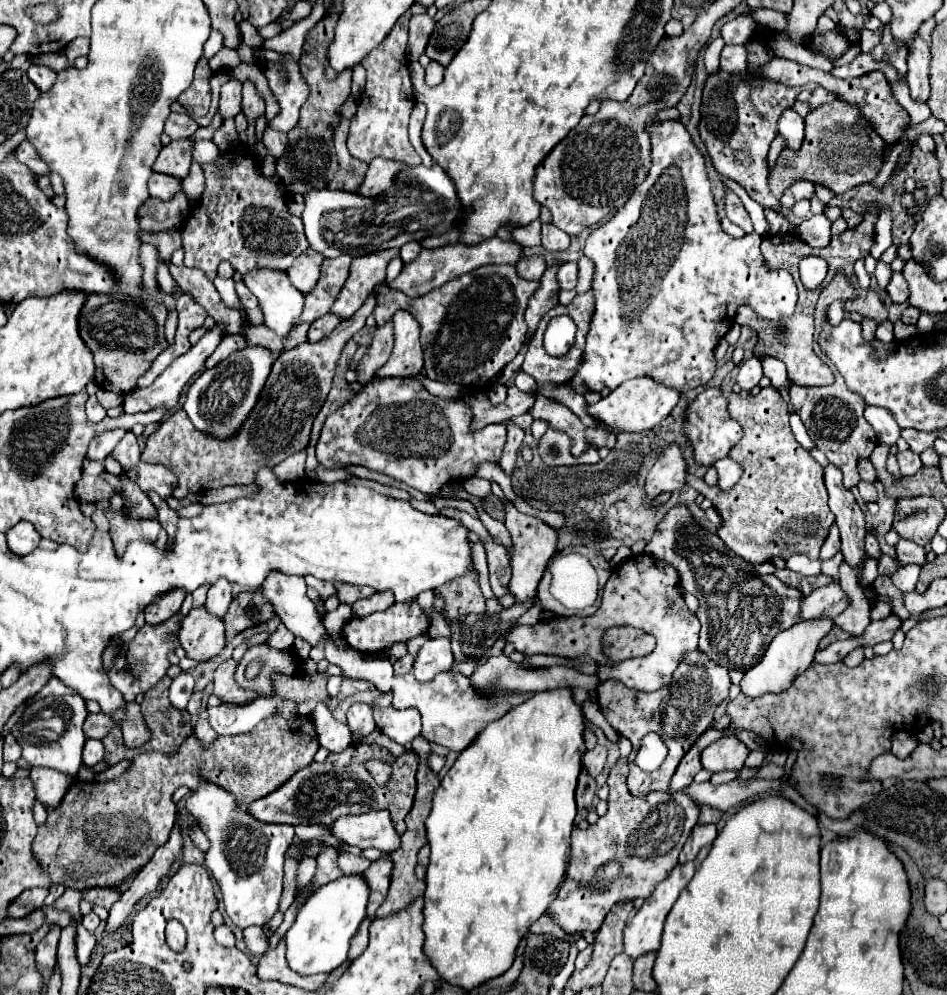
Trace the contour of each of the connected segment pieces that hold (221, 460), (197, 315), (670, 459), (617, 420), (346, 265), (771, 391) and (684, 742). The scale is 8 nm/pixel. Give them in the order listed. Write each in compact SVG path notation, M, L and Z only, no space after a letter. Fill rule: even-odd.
M370 295L366 303L350 319L338 325L328 337L316 343L302 343L290 351L280 353L280 357L272 365L272 373L252 415L234 439L218 441L196 431L194 425L188 421L188 415L178 409L166 421L162 421L158 429L148 437L142 451L142 461L160 463L176 473L178 489L174 491L174 497L178 499L186 497L188 493L200 493L204 489L254 483L260 469L272 469L274 465L308 445L314 415L326 401L340 351L346 341L364 327L364 321L372 313L374 305L376 299L374 295Z
M182 293L178 297L178 303L176 303L176 309L178 309L178 331L176 331L176 343L170 345L168 349L164 349L164 353L160 353L160 357L152 363L152 367L140 377L138 381L138 387L148 387L152 385L152 381L182 353L186 353L190 349L190 341L188 341L188 335L192 329L196 327L202 327L204 319L206 319L206 311L196 305L196 301L192 301L192 295L190 293Z
M670 443L662 449L658 461L650 469L646 477L646 493L648 497L656 497L664 491L676 491L686 483L686 459L684 451L678 443Z
M640 377L624 381L620 387L616 387L606 397L602 397L596 405L590 405L588 413L608 427L616 427L622 431L646 431L660 425L670 415L670 411L678 405L680 395L682 393L678 389L652 381L652 377Z
M340 255L336 259L324 259L324 263L320 265L320 281L318 285L312 289L312 293L306 295L306 303L304 303L304 313L300 317L300 323L304 321L316 321L322 315L330 313L344 281L348 279L348 269L350 269L350 261L352 257L348 255Z
M764 387L760 389L758 395L750 395L750 397L730 395L728 413L744 429L740 443L728 455L732 461L736 461L744 469L740 481L730 491L720 491L718 487L700 483L696 475L688 475L688 483L698 493L708 497L722 515L722 527L718 529L718 537L726 543L730 551L734 551L748 563L764 563L764 561L770 561L774 555L788 559L794 553L806 553L810 559L818 559L820 547L824 545L828 531L834 523L834 513L828 507L828 491L824 487L822 465L814 461L810 453L802 449L802 445L794 439L788 425L790 411L780 391L774 387Z
M700 651L688 653L678 665L672 685L666 689L654 691L654 693L636 691L614 679L600 683L598 701L600 701L600 709L606 717L606 721L620 735L628 737L634 745L634 749L628 757L628 765L630 765L628 787L630 787L632 795L646 797L652 791L668 791L670 779L672 779L682 755L710 727L710 723L714 719L714 709L722 699L728 697L728 689L730 689L728 671L722 669L720 665L716 665L714 661L708 661L708 657L704 657L704 653L700 653ZM652 731L660 733L660 737L664 739L664 743L668 747L668 757L664 759L664 763L658 771L644 773L640 767L636 767L634 759L640 749L640 739Z

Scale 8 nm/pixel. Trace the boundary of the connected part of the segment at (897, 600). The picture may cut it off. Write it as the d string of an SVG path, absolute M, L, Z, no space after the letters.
M878 576L873 587L880 595L887 595L892 599L893 608L900 619L905 621L911 617L911 614L903 605L903 593L894 585L889 576Z

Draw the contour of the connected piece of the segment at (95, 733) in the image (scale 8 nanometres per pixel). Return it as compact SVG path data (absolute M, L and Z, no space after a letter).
M96 713L96 715L88 715L86 723L84 723L84 733L90 739L104 739L114 727L120 727L120 721L114 721L110 715L106 713Z

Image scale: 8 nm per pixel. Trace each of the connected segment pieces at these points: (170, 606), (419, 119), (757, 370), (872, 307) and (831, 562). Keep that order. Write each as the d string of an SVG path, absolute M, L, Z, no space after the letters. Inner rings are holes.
M172 589L172 593L164 593L164 597L160 597L160 601L156 601L156 605L148 605L146 623L156 625L156 623L170 619L180 609L184 595L186 595L184 589Z
M416 103L410 115L410 141L416 149L416 153L422 157L422 163L428 167L434 167L436 161L432 159L432 155L426 151L424 143L422 143L422 125L424 125L424 117L426 117L426 105L424 103Z
M756 357L742 361L740 371L738 371L738 379L736 379L738 385L742 389L746 389L746 391L752 391L754 385L758 385L760 379L762 379L762 365L760 365L760 361Z
M856 285L856 297L844 301L844 311L856 311L864 317L876 319L878 323L888 317L884 303L878 299L874 290L870 288L867 291L862 291L858 285Z
M838 553L836 557L832 557L832 559L826 559L826 561L822 561L822 573L826 573L826 575L830 575L834 581L838 581L838 567L840 567L840 563L842 563L842 553Z

